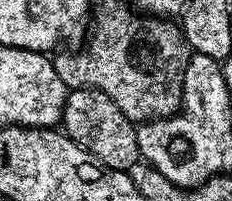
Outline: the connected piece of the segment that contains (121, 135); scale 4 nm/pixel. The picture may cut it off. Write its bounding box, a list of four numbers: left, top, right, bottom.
[60,89,139,171]

